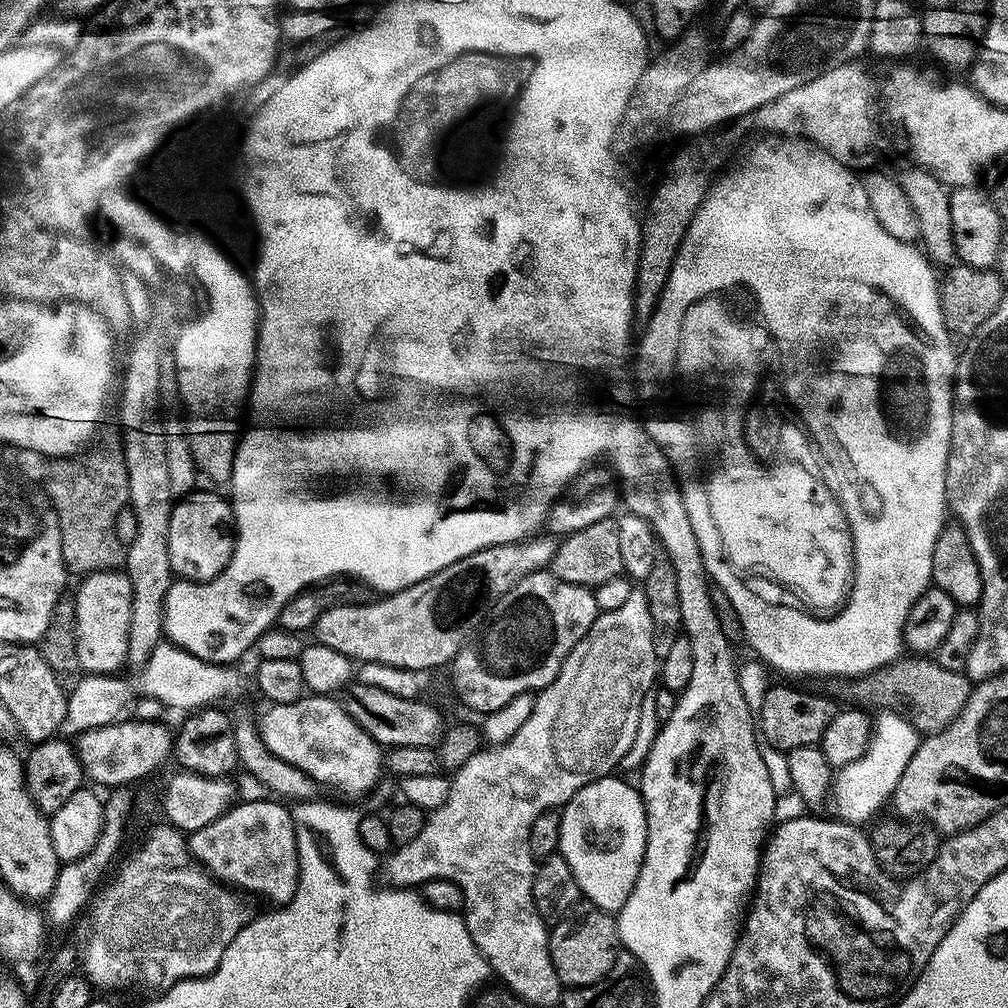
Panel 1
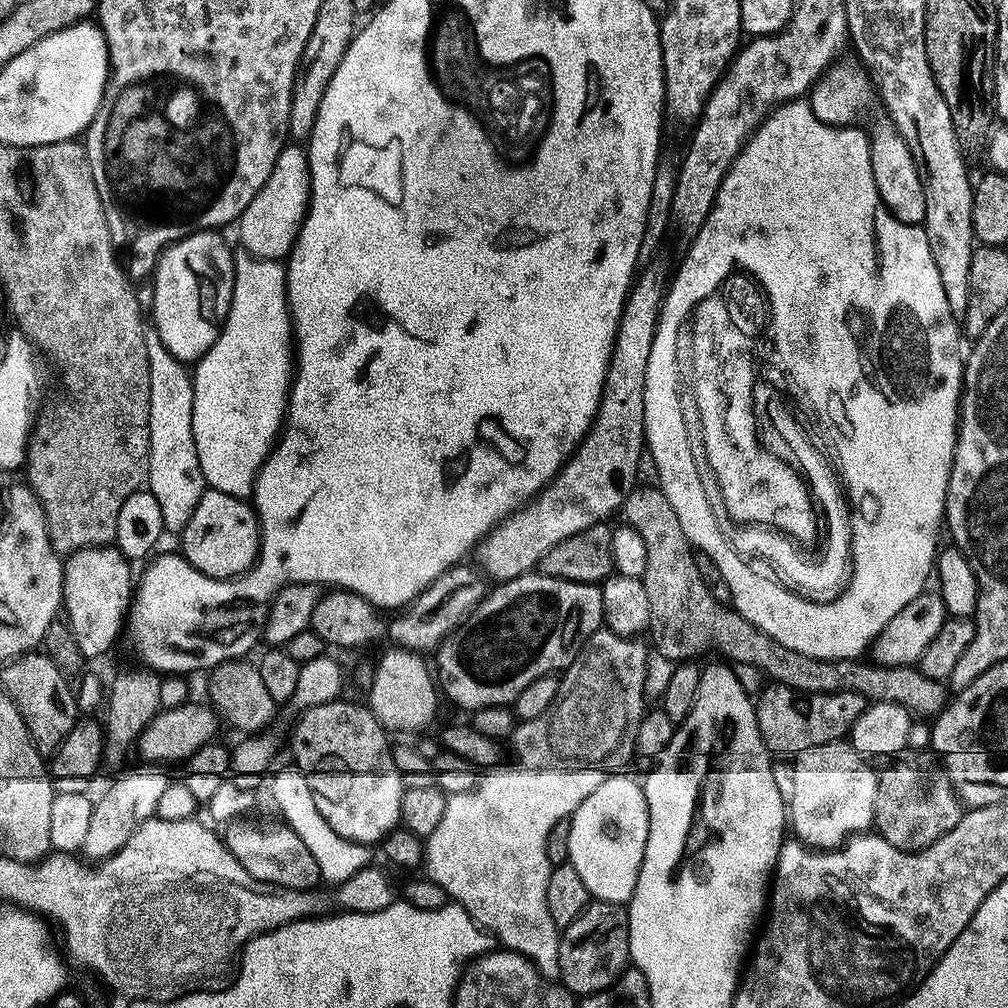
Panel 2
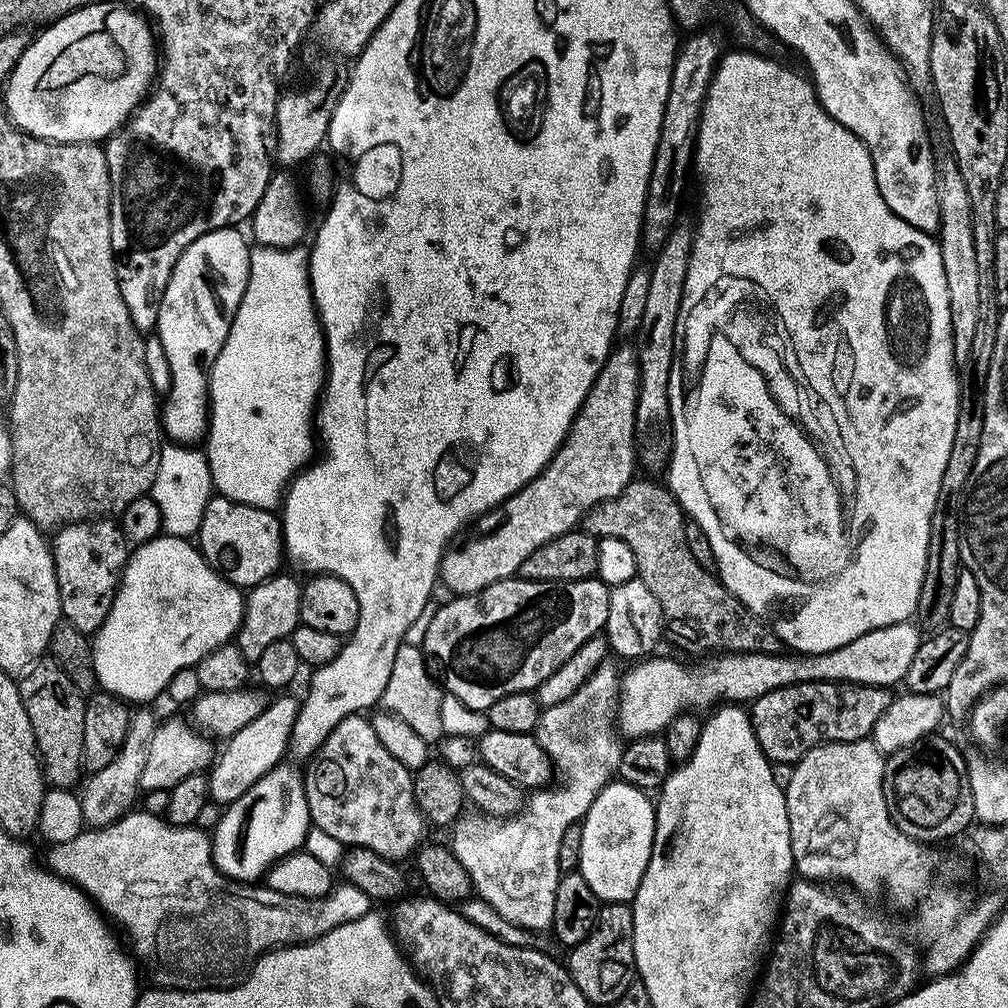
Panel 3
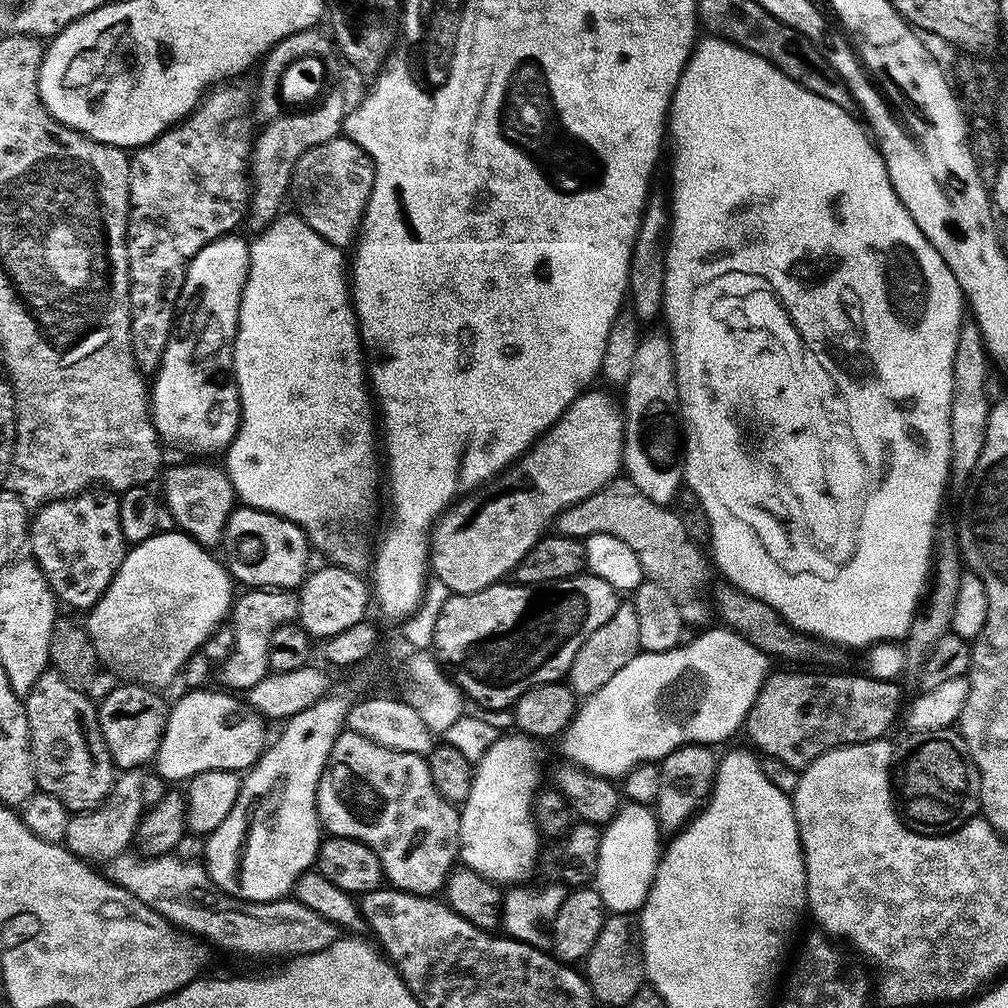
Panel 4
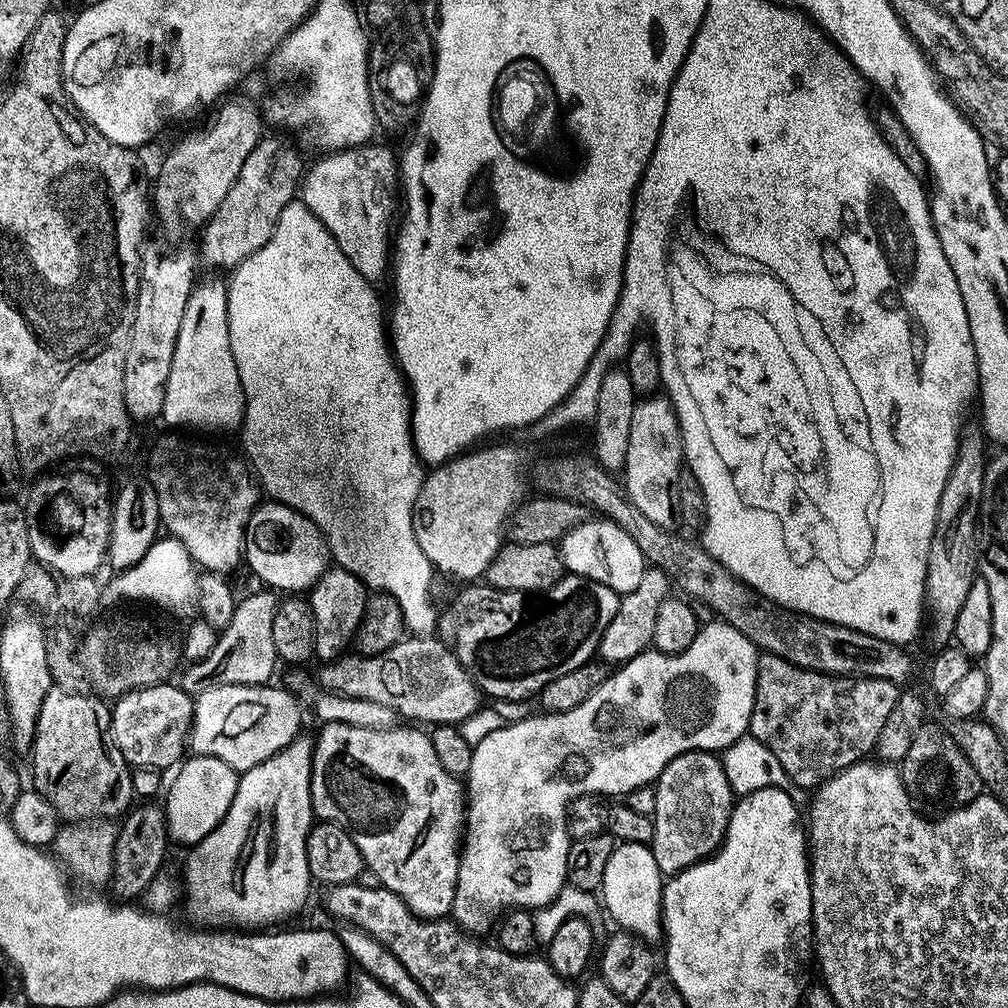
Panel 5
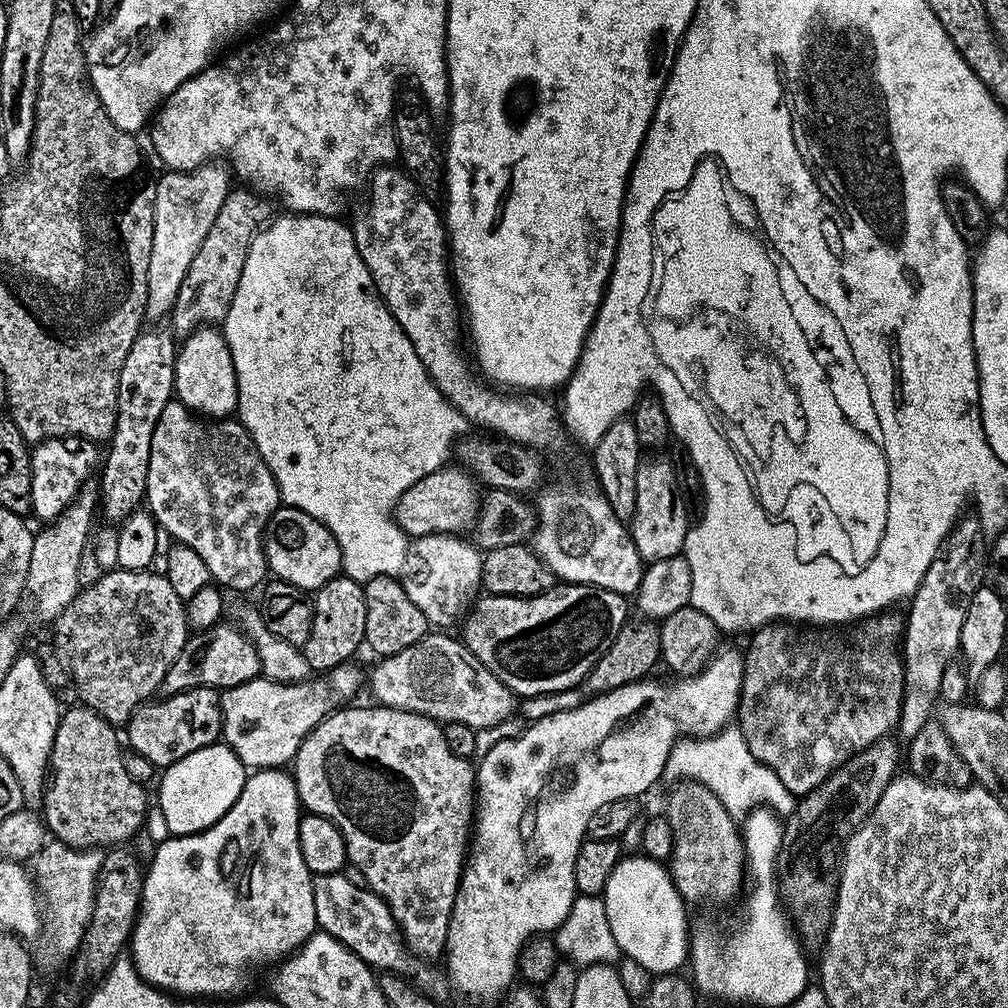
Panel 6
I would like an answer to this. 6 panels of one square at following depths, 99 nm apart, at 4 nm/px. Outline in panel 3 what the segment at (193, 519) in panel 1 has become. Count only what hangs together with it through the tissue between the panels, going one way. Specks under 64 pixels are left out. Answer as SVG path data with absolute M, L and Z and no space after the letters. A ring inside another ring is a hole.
M219 494L213 495L205 508L198 540L200 540L201 554L216 567L213 569L241 590L251 590L268 577L277 575L281 571L280 563L285 563L286 560L282 520L275 511L239 504Z

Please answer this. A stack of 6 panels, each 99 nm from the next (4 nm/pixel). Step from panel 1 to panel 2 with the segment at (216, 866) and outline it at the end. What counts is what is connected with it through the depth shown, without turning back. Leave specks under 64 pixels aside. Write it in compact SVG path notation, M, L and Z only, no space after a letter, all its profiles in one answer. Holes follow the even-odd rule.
M240 818L229 823L226 828L228 833L223 833L222 839L230 850L232 859L245 868L255 880L294 890L312 890L321 883L318 862L314 854L310 854L310 846L306 846L306 842L298 838L294 829L288 827L287 823L279 822L280 824L270 825L263 832L248 820L250 819Z

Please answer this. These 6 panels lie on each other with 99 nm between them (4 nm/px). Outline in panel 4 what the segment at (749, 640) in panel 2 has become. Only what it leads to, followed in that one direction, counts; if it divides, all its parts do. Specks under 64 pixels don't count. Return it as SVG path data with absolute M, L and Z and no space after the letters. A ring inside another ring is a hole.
M617 478L602 490L590 494L590 498L582 498L582 502L562 510L554 521L554 528L559 535L581 542L594 534L610 534L610 538L626 542L626 546L634 550L645 577L660 584L672 596L680 608L683 623L688 626L707 625L708 612L710 616L710 604L706 599L708 564L696 549L695 542L688 537L679 514L672 510L671 507L650 502L650 498L646 498L646 494L642 494L634 482Z

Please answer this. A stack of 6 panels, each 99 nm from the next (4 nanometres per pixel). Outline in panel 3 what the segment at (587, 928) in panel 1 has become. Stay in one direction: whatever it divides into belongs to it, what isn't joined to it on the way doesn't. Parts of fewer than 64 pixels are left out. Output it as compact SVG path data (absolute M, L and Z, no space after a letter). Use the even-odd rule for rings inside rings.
M601 903L598 918L594 922L590 934L586 934L586 938L582 938L582 942L571 945L569 952L572 953L569 954L568 960L566 959L568 973L570 978L574 978L574 986L578 986L578 990L582 990L582 994L588 1000L589 1005L615 1005L616 1001L622 999L626 990L637 979L636 959L634 958L634 914L631 903Z

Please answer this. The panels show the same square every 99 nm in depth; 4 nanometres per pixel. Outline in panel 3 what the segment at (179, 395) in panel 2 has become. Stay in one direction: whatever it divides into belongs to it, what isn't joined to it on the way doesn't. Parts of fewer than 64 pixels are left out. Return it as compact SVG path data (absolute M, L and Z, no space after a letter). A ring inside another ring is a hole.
M165 443L160 449L158 472L149 496L158 506L161 531L166 536L193 537L199 533L205 508L214 492L208 457L197 447L171 443Z

